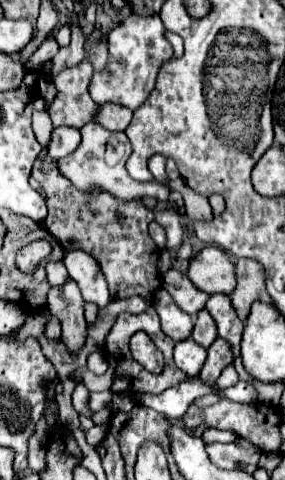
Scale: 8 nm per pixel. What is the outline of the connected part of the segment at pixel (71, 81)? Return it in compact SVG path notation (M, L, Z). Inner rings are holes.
M85 57L79 65L71 69L61 69L61 73L53 77L53 83L59 89L59 95L49 109L55 127L69 125L81 129L85 123L91 121L93 113L97 111L97 103L87 91L91 75L93 65L89 57Z

